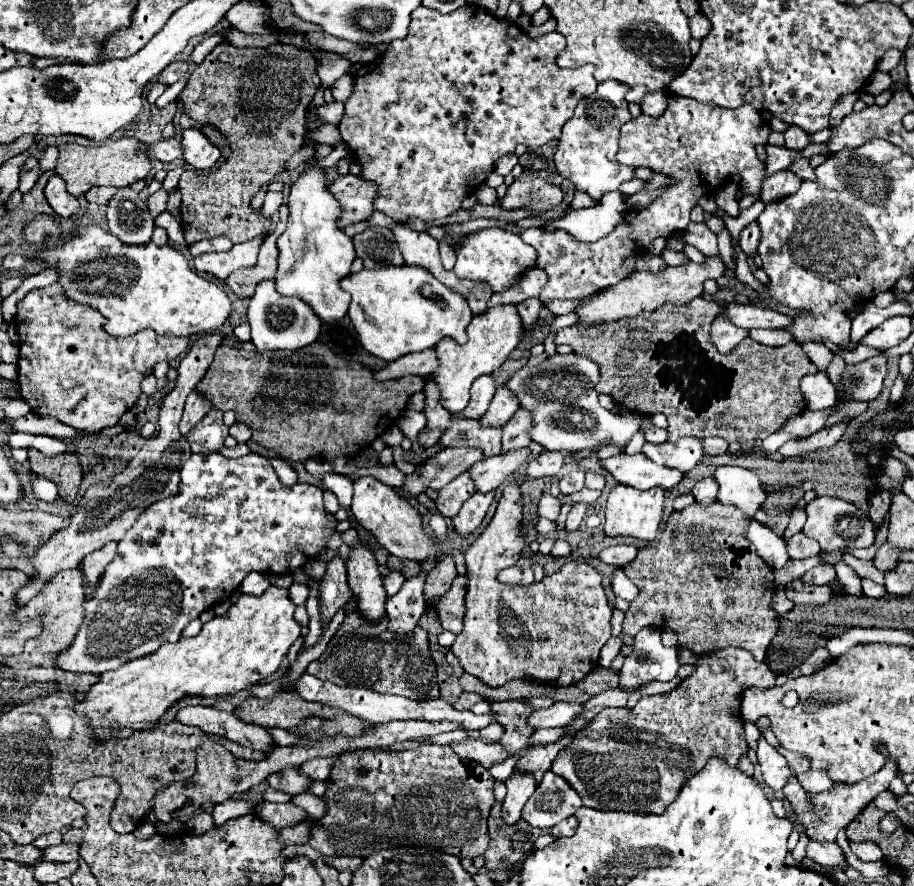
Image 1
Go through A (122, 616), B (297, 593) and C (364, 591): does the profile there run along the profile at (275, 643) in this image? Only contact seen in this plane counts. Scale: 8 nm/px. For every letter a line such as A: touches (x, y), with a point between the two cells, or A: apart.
A: touches (142, 656)
B: touches (290, 599)
C: apart

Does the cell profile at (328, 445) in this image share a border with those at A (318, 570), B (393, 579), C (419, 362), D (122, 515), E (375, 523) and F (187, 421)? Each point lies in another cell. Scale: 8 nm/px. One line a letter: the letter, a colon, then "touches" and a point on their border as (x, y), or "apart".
A: apart
B: apart
C: touches (397, 379)
D: touches (208, 368)
E: apart
F: touches (203, 397)

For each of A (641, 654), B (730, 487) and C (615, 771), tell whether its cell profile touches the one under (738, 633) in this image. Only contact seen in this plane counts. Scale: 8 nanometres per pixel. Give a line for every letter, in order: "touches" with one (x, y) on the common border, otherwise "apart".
A: touches (646, 626)
B: touches (737, 508)
C: touches (739, 648)

